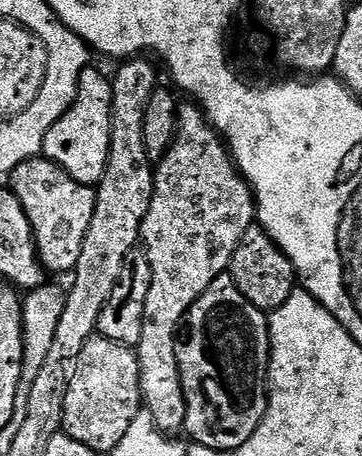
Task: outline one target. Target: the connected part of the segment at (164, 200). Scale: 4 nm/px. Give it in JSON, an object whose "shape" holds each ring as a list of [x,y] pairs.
{"shape":[[[181,104],[176,114],[176,138],[172,141],[171,147],[165,151],[154,169],[154,187],[152,188],[152,198],[150,199],[150,211],[146,211],[146,219],[142,219],[140,228],[140,241],[142,242],[142,252],[148,256],[148,262],[152,268],[152,278],[150,279],[150,291],[146,295],[146,307],[144,308],[144,322],[142,323],[142,339],[134,346],[136,358],[140,360],[140,395],[142,405],[153,416],[154,423],[164,435],[176,435],[183,430],[186,423],[186,395],[182,391],[182,379],[178,371],[178,355],[176,354],[176,338],[182,329],[184,316],[187,315],[188,309],[197,301],[218,279],[222,274],[229,272],[232,264],[232,256],[246,231],[256,221],[256,205],[252,195],[252,187],[245,181],[239,169],[236,168],[235,161],[228,151],[227,144],[222,140],[221,134],[217,133],[211,125],[208,124],[207,117],[195,104]]]}

